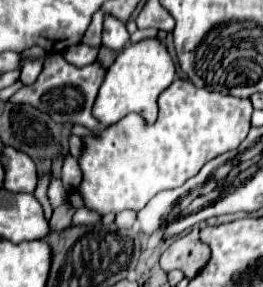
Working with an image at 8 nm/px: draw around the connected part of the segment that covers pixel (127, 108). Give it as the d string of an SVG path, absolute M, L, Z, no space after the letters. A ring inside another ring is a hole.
M159 38L129 44L107 70L105 80L99 88L99 96L93 104L93 116L99 120L103 128L117 124L131 112L141 114L143 120L151 124L157 120L157 98L173 80L175 80L175 66L165 44Z

